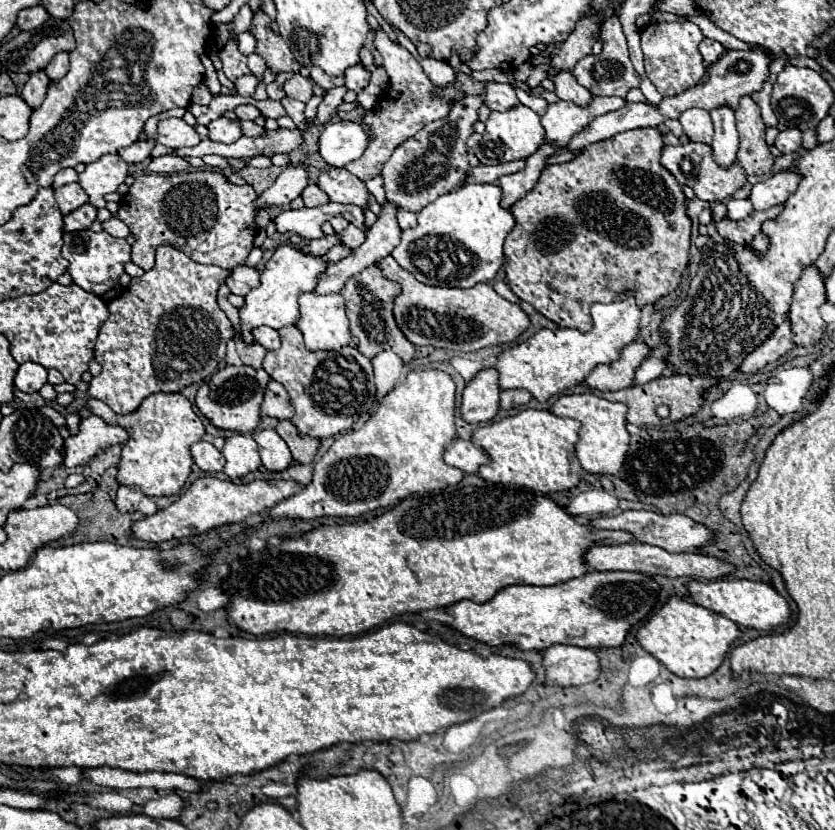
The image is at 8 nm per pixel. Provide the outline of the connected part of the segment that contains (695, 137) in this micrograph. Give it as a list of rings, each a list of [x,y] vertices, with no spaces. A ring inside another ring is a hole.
[[[692,107],[680,115],[680,123],[684,127],[684,133],[690,137],[690,141],[702,141],[702,143],[712,141],[714,129],[708,111],[700,107]]]

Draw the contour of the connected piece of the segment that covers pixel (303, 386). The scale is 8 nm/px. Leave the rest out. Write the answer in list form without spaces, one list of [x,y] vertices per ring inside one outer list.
[[[296,325],[278,329],[282,339],[280,349],[268,351],[264,357],[264,371],[276,379],[288,395],[296,409],[292,423],[300,433],[310,437],[332,437],[342,431],[352,429],[360,415],[368,413],[376,395],[372,363],[366,355],[360,355],[358,347],[342,347],[340,351],[308,351],[304,339]]]

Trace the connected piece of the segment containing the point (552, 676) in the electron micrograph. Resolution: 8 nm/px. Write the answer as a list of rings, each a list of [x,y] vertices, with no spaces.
[[[552,645],[542,651],[542,667],[546,671],[546,685],[572,687],[584,685],[598,677],[598,657],[594,649]]]

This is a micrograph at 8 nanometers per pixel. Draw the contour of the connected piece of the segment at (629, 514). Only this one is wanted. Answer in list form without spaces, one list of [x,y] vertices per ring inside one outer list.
[[[624,511],[618,515],[604,515],[604,517],[596,517],[590,521],[592,527],[596,529],[614,529],[614,531],[626,531],[630,535],[634,535],[636,541],[640,543],[648,543],[648,545],[656,545],[660,549],[672,551],[672,553],[680,553],[680,551],[694,551],[702,545],[706,545],[708,541],[714,539],[714,533],[710,529],[706,529],[704,525],[692,521],[686,515],[674,513],[670,517],[662,515],[662,513],[654,513],[654,511]]]

